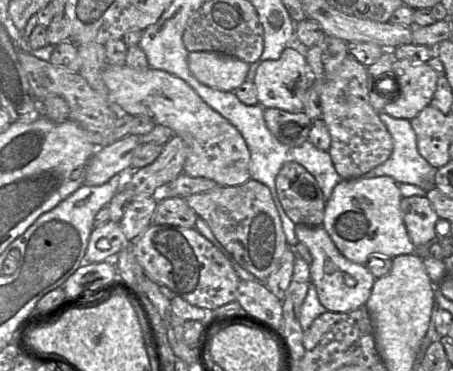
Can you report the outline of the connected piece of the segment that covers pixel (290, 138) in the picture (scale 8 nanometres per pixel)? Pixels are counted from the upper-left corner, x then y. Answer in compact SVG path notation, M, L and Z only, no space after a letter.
M266 108L264 119L271 134L287 148L299 147L307 141L313 123L304 111L289 113L277 108Z

